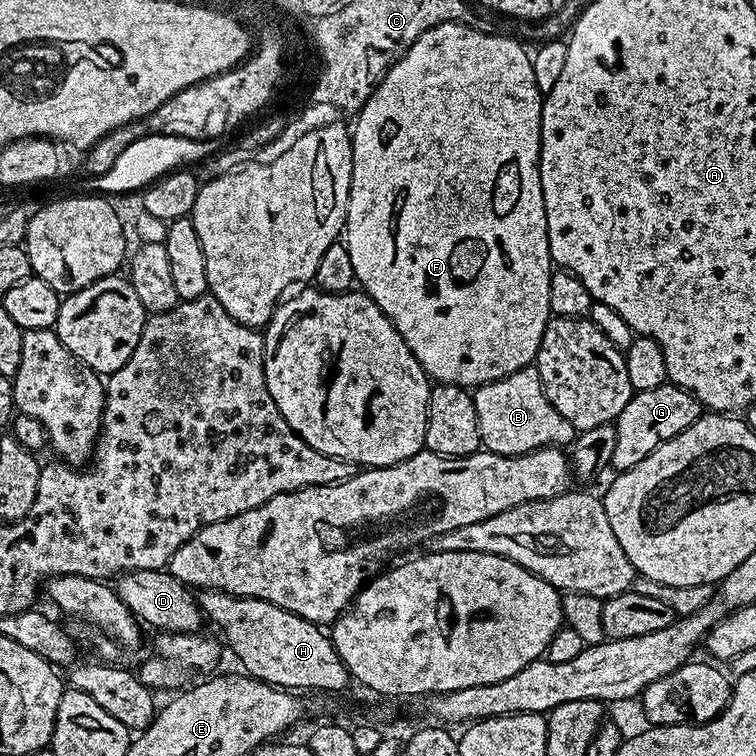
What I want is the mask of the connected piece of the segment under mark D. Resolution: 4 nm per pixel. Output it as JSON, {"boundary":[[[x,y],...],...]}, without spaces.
{"boundary":[[[134,570],[122,572],[115,577],[114,587],[118,598],[126,602],[126,606],[141,625],[156,628],[160,632],[198,632],[201,631],[202,613],[193,589],[174,578],[167,570]]]}

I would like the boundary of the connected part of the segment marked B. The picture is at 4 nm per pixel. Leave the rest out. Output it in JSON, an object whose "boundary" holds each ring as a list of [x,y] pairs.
{"boundary":[[[529,366],[501,380],[472,392],[474,410],[478,414],[481,445],[487,451],[503,456],[521,456],[539,448],[571,445],[574,429],[546,398],[542,378],[535,366]]]}

